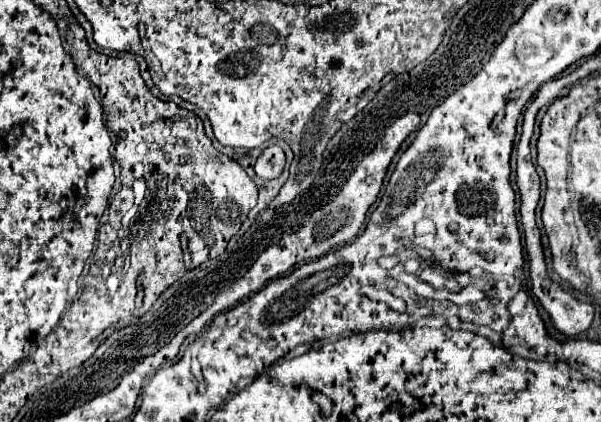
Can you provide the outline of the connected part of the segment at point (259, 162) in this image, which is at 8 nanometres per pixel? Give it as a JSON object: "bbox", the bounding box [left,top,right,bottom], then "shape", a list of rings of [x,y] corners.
{"bbox":[254,145,284,179],"shape":[[[270,145],[256,159],[254,171],[260,179],[276,179],[284,169],[284,151],[278,145]]]}

